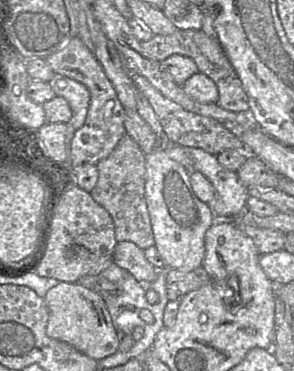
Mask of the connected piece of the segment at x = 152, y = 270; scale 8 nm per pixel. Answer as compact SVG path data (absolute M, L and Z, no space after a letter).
M130 241L117 242L113 253L113 264L128 271L143 284L150 284L157 278L157 268L146 259L144 250Z

